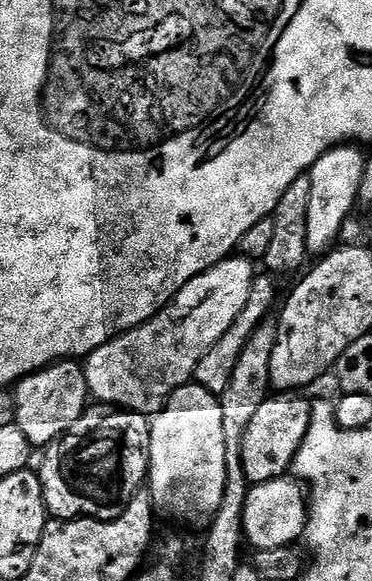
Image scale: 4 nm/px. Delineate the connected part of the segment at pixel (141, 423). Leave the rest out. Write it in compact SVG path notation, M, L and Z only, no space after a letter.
M95 404L84 412L81 420L77 420L74 432L63 435L58 442L51 443L50 446L46 447L44 454L47 455L44 456L43 463L37 466L37 473L41 480L41 488L45 496L48 515L52 519L64 522L71 522L74 518L96 518L102 522L108 522L114 518L121 517L127 511L127 505L133 500L133 496L137 496L137 492L144 489L145 483L148 481L151 472L151 423L146 414L136 414L133 410L116 408L106 404Z

